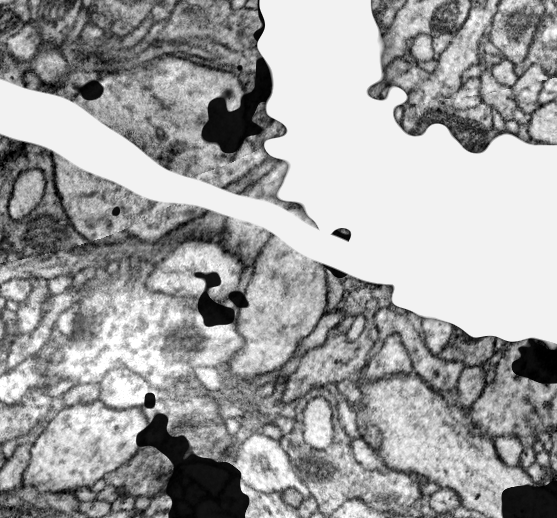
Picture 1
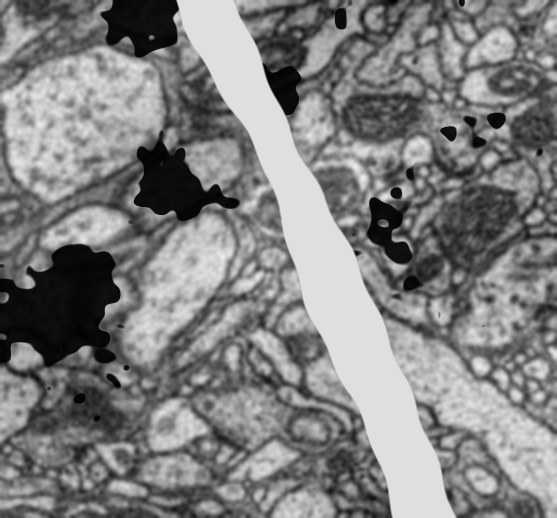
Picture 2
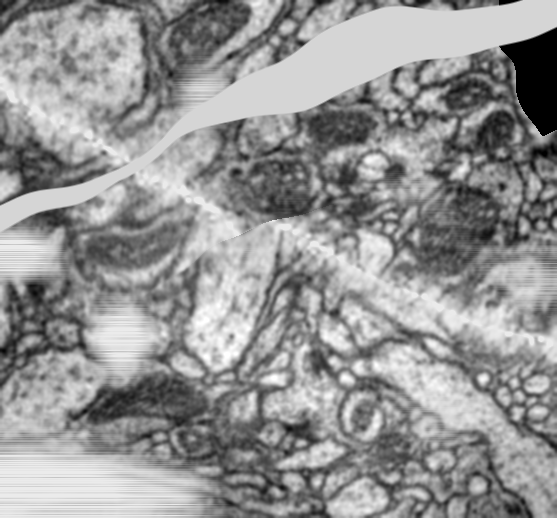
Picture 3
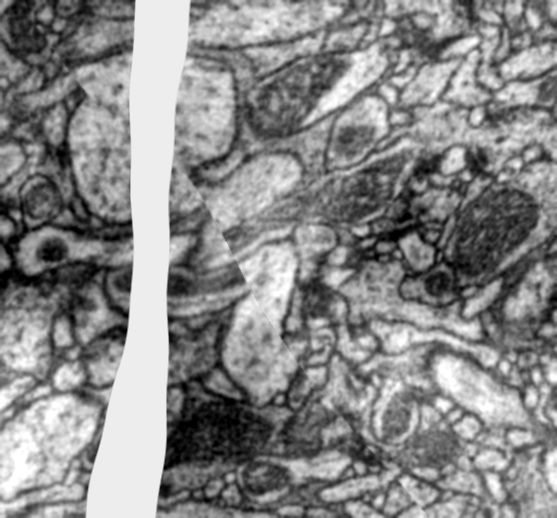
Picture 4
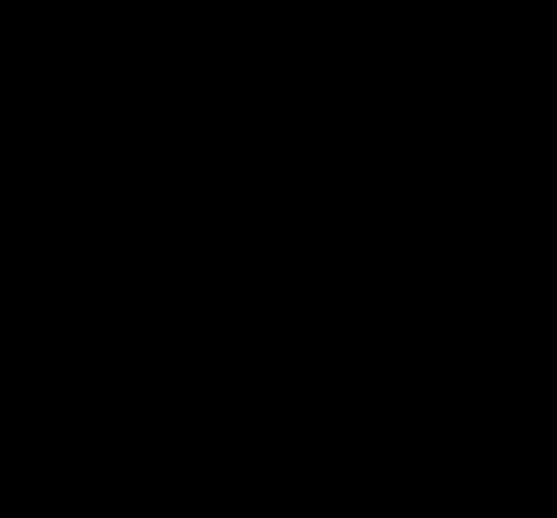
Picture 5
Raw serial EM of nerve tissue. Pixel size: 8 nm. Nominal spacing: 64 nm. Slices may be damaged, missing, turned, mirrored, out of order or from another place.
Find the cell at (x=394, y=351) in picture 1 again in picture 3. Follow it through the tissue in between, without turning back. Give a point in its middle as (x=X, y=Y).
(x=369, y=329)

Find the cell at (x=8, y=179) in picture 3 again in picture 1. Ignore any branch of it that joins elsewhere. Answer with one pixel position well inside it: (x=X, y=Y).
(x=58, y=286)

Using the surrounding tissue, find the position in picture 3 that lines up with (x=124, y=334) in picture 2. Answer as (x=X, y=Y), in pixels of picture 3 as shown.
(x=201, y=333)

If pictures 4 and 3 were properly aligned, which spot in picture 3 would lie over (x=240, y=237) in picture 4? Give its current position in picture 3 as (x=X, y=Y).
(x=178, y=220)

